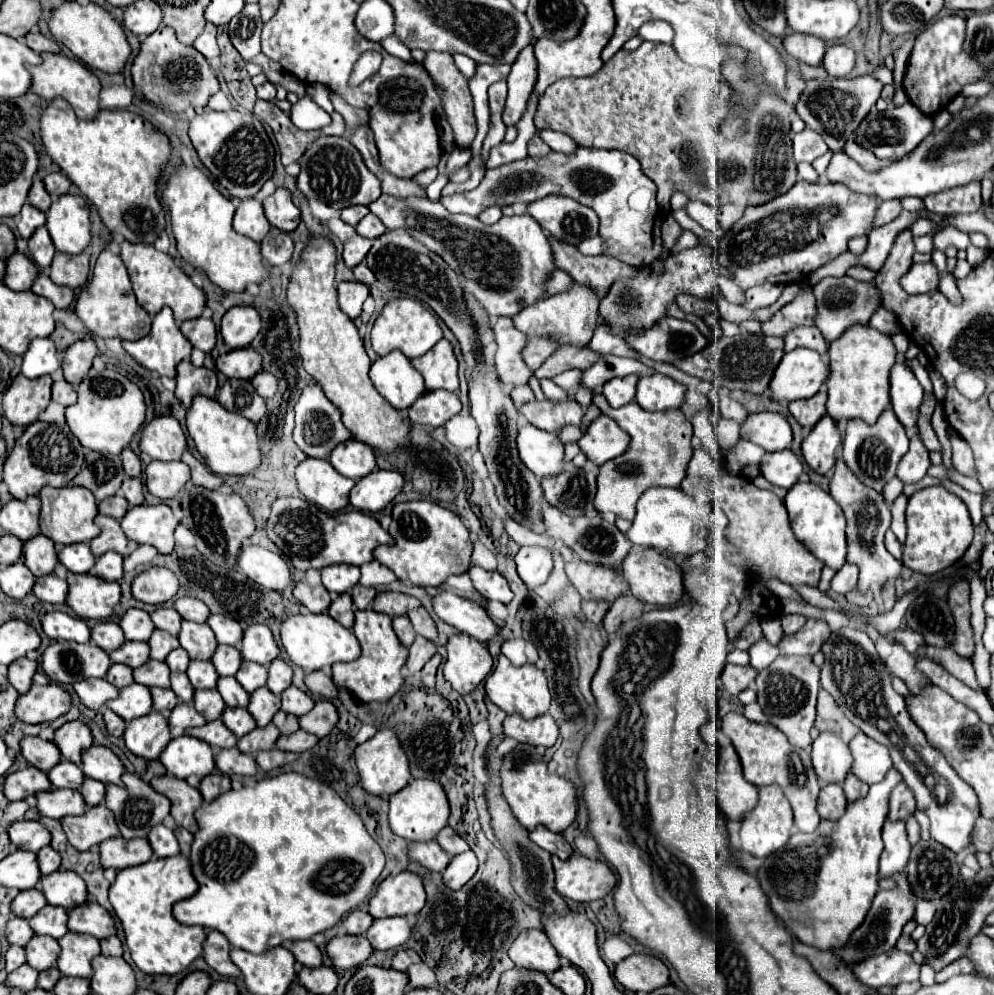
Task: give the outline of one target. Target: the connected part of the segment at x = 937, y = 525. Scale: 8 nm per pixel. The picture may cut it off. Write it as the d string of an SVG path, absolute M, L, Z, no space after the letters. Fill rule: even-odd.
M944 486L922 488L908 498L906 510L908 538L904 544L904 566L912 568L920 574L936 574L948 566L952 566L970 546L972 542L972 518L966 504Z

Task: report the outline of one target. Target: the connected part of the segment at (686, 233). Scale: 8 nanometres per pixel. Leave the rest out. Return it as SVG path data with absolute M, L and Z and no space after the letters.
M682 230L682 234L678 236L678 240L676 240L676 244L672 246L672 252L676 254L678 250L686 250L686 248L694 248L698 242L694 242L694 234L690 232L690 230Z

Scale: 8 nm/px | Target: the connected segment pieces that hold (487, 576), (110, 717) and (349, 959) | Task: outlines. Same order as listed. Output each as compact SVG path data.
M472 566L472 584L486 600L498 600L502 604L508 604L512 600L512 590L498 570L488 572L484 568Z
M104 708L102 714L104 714L104 722L106 722L108 732L110 732L112 736L120 738L120 736L124 734L124 730L126 730L126 722L124 722L118 714L114 714L110 708Z
M336 936L328 942L328 956L332 958L334 968L358 968L372 954L372 946L366 936Z

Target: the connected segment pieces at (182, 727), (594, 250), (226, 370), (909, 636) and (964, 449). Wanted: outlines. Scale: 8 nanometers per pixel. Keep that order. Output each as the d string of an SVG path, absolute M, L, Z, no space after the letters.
M178 704L172 714L170 714L170 730L172 730L172 738L182 736L188 728L194 726L204 726L206 718L202 718L202 714L196 712L196 708L188 706L188 704Z
M594 236L594 238L582 240L582 242L578 244L578 250L580 250L582 254L586 254L586 256L598 256L598 254L604 252L604 242L602 242L602 238Z
M252 348L230 350L230 352L218 356L216 368L228 378L250 380L250 378L254 378L254 374L258 374L262 370L262 356Z
M896 630L896 632L892 632L892 638L894 640L898 640L898 642L902 642L904 646L906 646L906 650L914 656L914 658L918 658L918 646L922 646L924 642L922 642L922 638L920 638L920 634L918 632L912 632L912 630Z
M954 432L954 436L950 438L952 444L952 466L962 472L968 478L976 478L976 466L974 466L974 456L972 456L972 448Z

